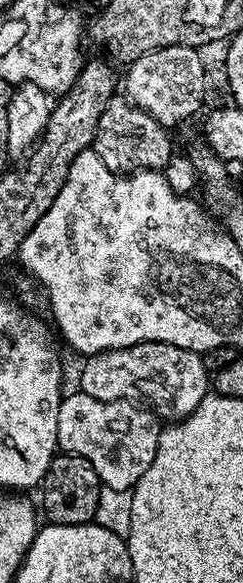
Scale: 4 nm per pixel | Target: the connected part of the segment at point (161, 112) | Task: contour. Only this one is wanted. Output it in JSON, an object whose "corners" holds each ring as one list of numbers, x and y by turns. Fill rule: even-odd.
{"corners":[[161,47,129,64,124,95,167,129,190,119,206,99,206,67,193,47]]}

